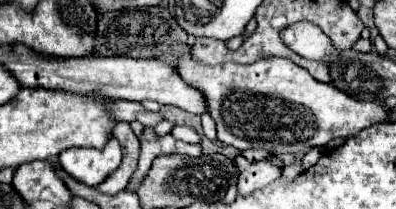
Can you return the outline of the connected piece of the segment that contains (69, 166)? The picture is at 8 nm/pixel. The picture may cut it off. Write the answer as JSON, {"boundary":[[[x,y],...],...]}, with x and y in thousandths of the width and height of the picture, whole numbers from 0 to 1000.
{"boundary":[[[278,665],[263,713],[167,713],[146,751],[157,809],[222,895],[247,895],[308,780],[308,713]]]}

